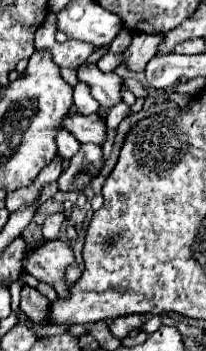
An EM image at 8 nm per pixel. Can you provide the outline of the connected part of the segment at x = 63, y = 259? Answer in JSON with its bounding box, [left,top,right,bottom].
[25,240,75,298]

